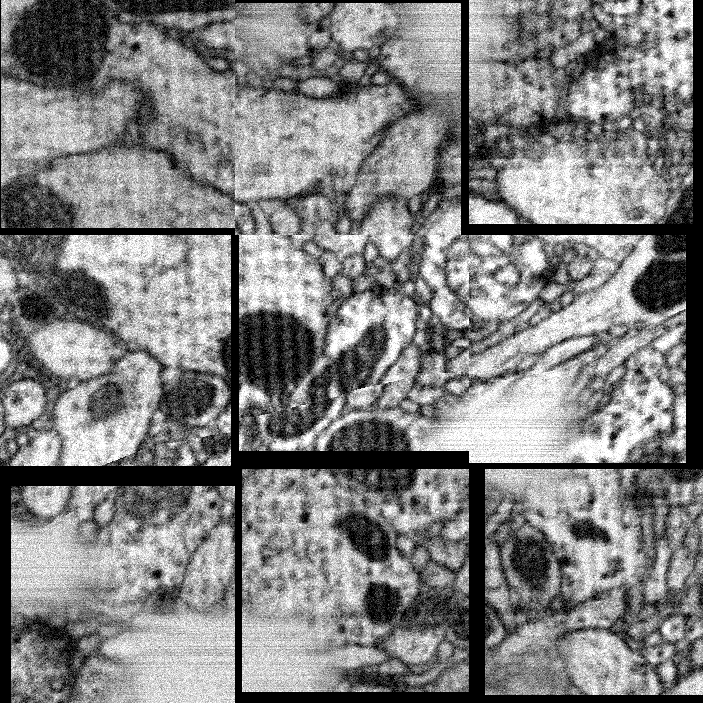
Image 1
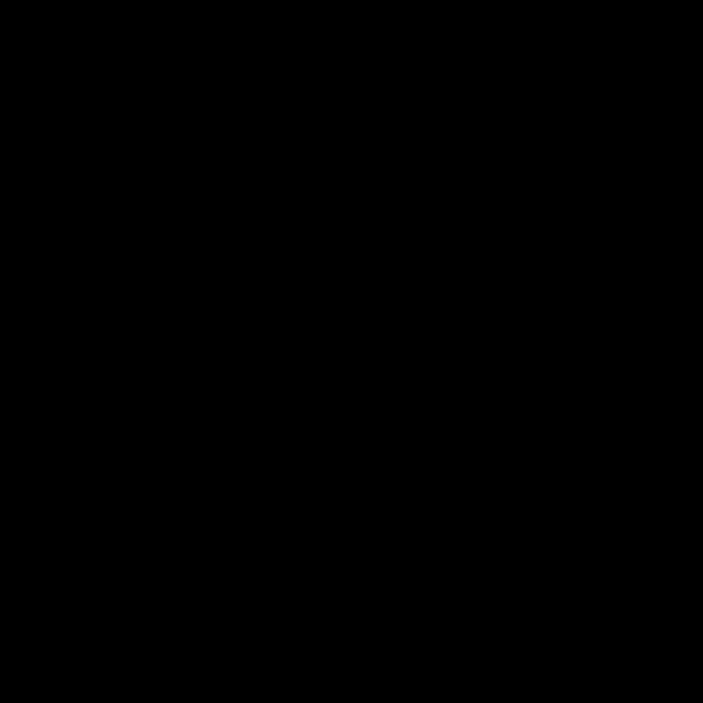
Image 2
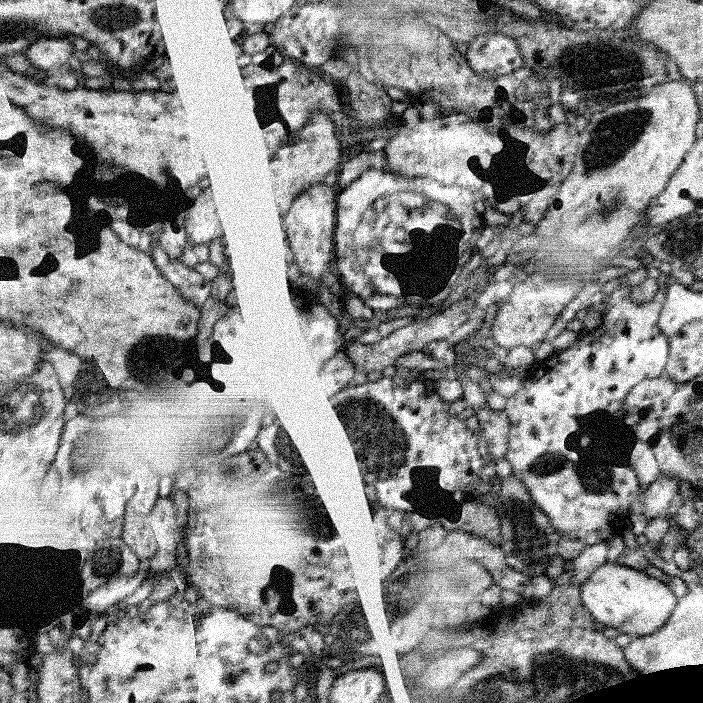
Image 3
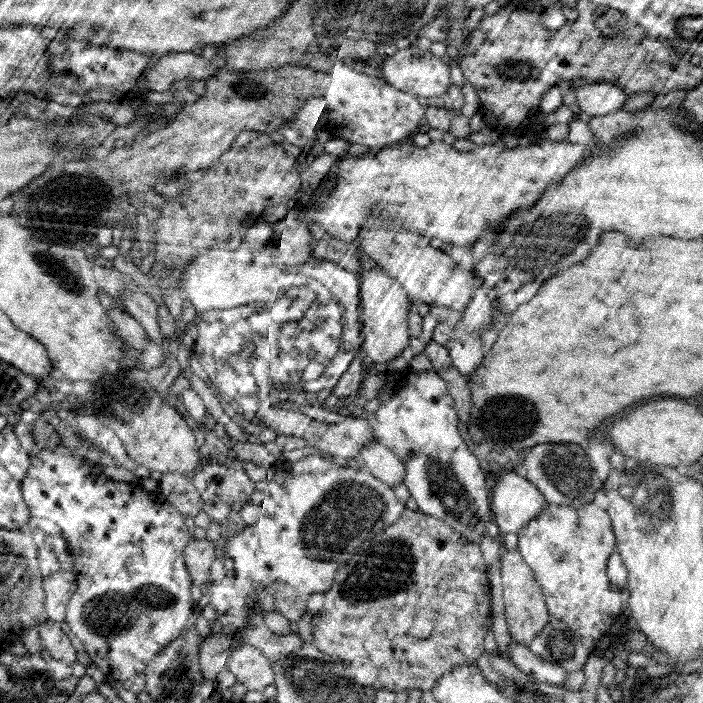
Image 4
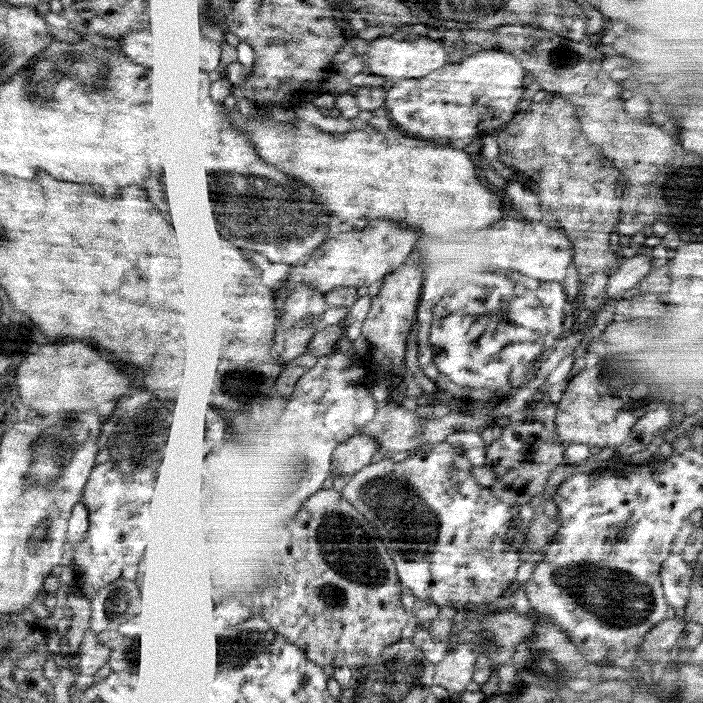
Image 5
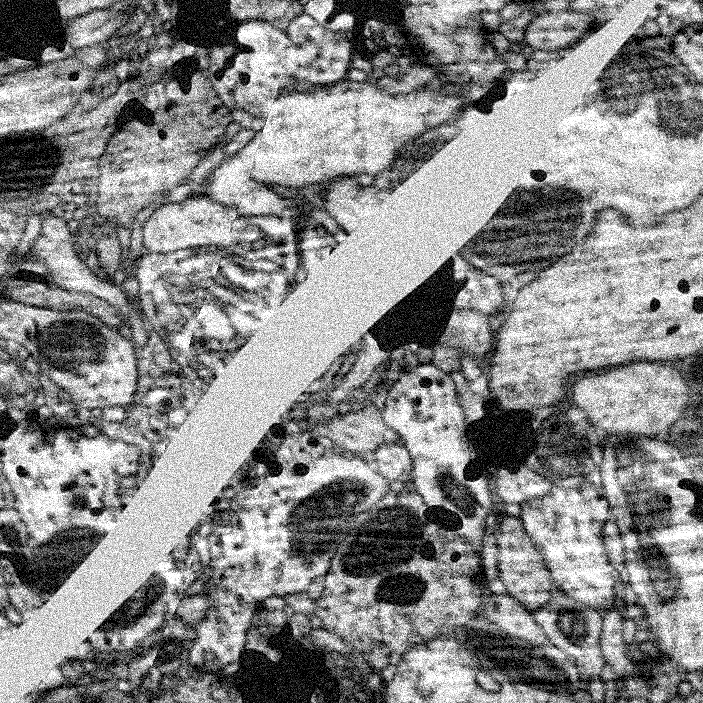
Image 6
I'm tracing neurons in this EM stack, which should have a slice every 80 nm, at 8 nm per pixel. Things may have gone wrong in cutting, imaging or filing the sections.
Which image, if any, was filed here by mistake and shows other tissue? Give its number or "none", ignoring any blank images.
none

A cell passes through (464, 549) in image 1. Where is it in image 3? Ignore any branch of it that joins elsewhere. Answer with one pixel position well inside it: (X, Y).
(469, 515)

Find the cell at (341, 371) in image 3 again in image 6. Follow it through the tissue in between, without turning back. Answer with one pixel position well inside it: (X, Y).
(394, 461)

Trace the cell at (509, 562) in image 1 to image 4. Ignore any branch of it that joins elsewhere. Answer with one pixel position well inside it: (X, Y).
(174, 678)

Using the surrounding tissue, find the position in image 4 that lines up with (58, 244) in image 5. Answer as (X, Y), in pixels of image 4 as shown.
(696, 304)

